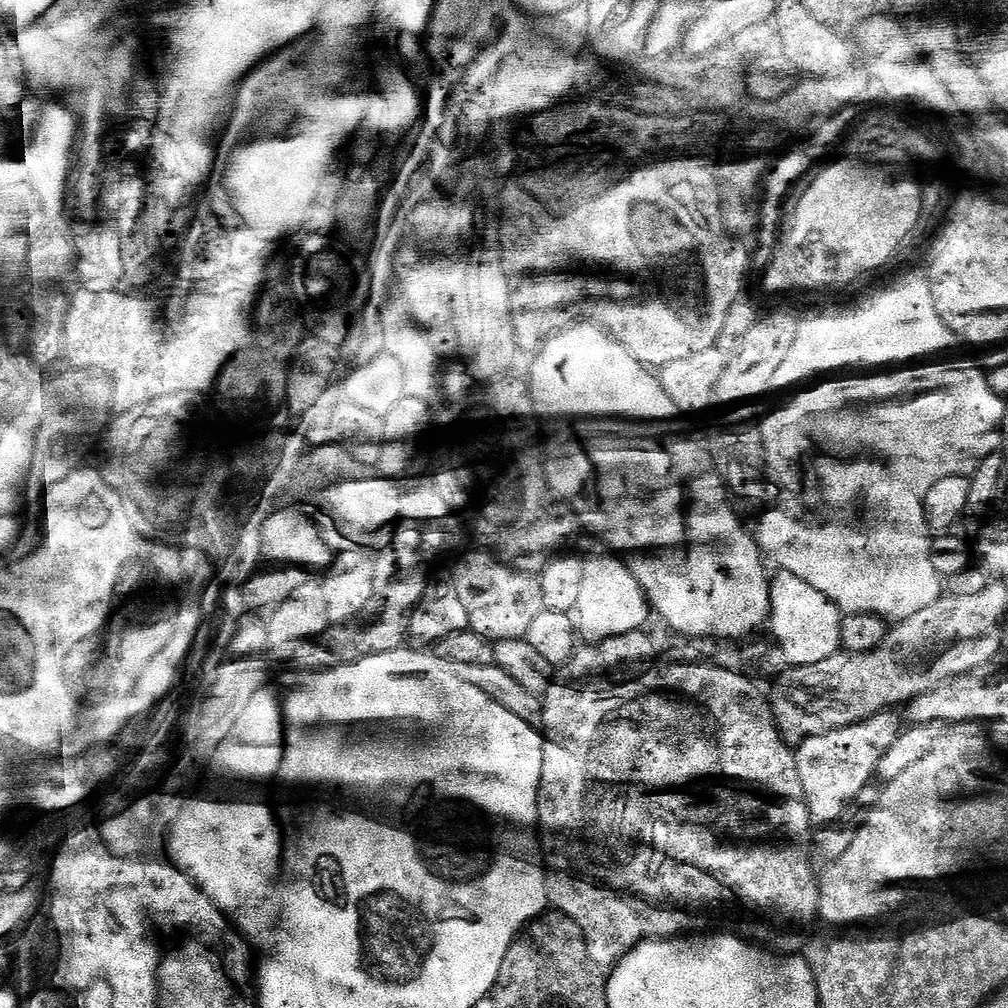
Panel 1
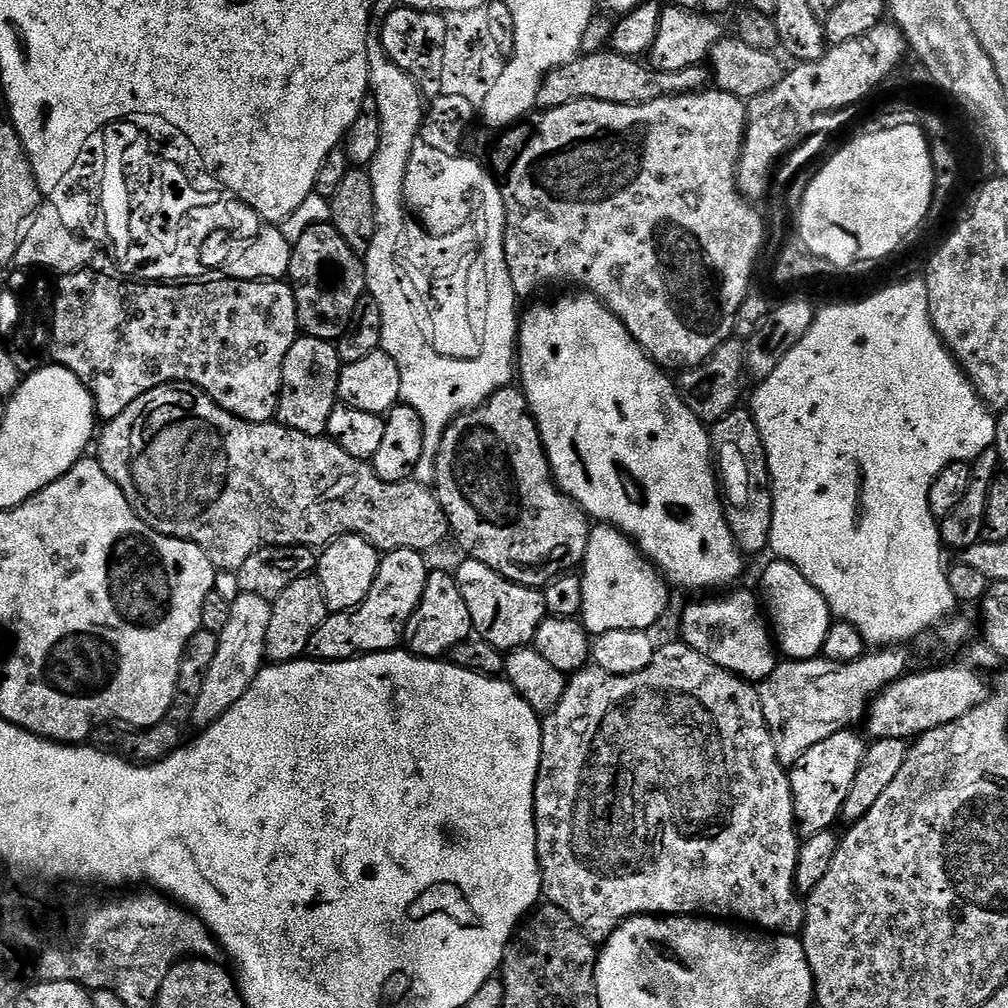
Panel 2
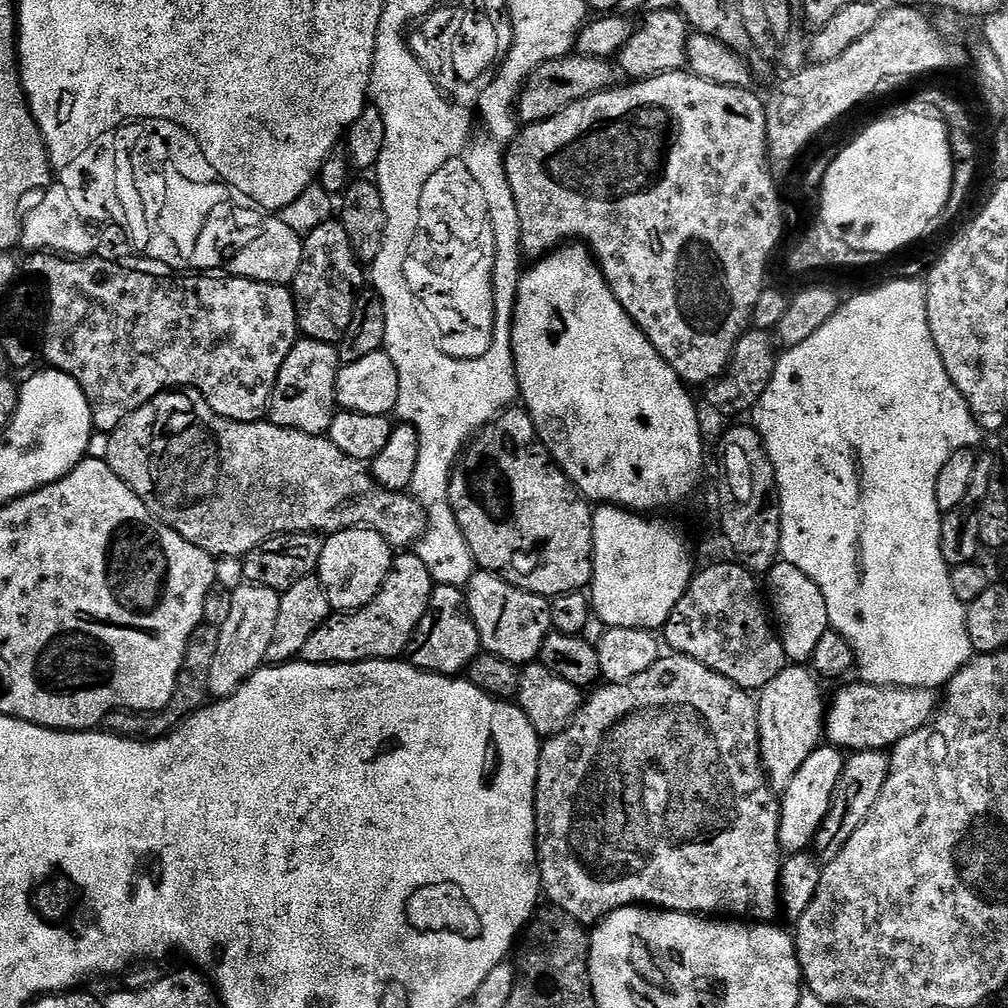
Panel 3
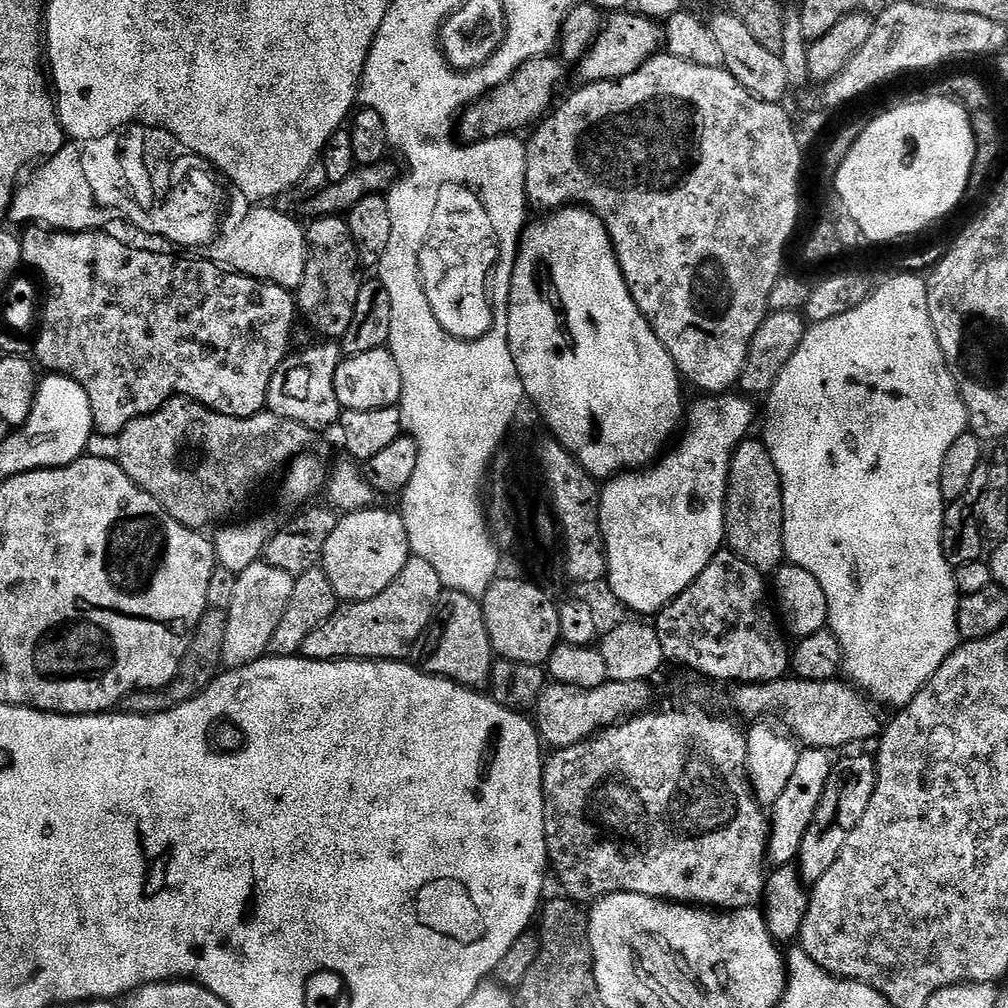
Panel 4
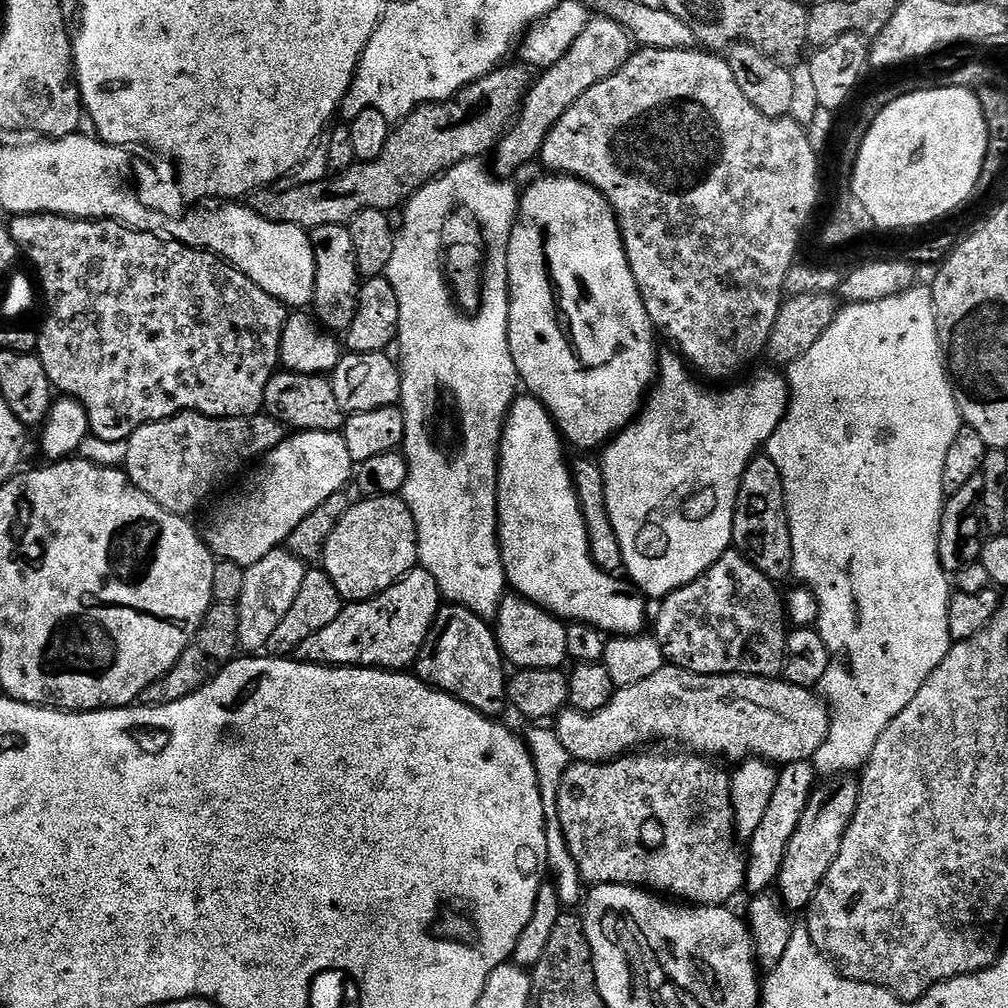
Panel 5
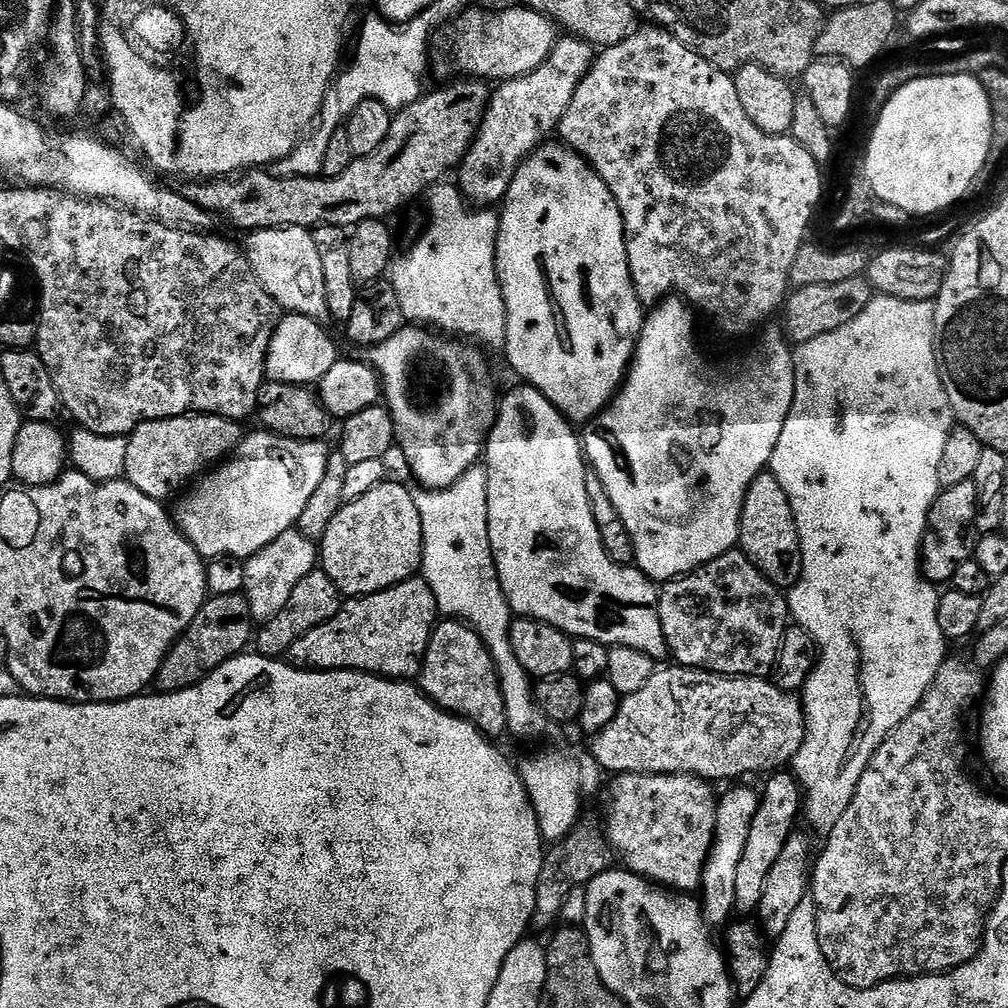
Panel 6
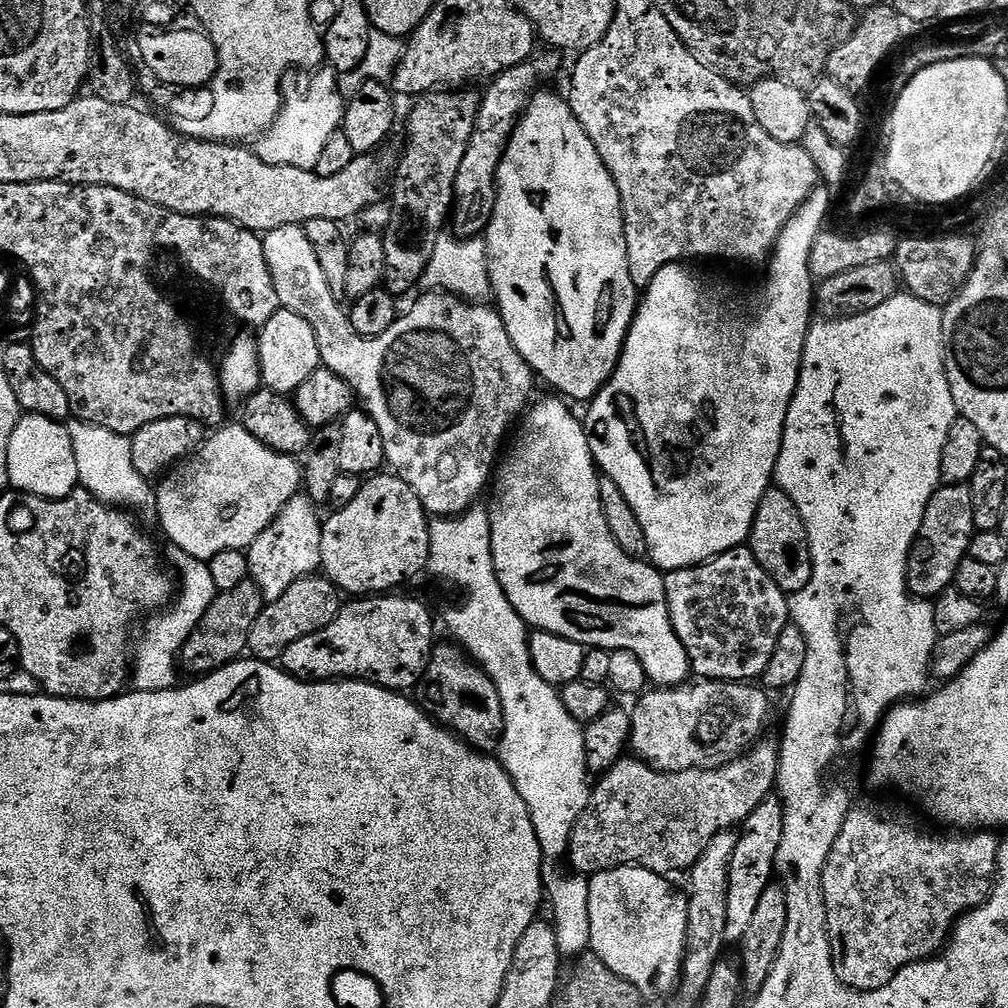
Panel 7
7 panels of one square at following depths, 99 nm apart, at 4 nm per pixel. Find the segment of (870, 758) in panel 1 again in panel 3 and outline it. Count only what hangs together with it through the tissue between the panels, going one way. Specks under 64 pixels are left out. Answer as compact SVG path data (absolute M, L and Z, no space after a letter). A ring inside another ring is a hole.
M835 746L818 747L786 786L780 796L780 847L785 853L803 852L815 841L842 778L845 759L845 753Z

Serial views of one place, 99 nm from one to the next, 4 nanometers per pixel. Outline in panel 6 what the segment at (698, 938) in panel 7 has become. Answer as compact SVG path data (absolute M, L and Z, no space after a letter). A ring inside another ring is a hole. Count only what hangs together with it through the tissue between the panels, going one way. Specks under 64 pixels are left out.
M732 786L728 793L721 795L719 797L716 806L716 829L714 830L714 842L712 843L712 849L708 855L708 861L704 867L704 873L700 879L700 887L698 889L699 895L702 897L702 907L704 910L704 921L707 922L709 926L717 926L716 924L721 924L721 926L727 925L729 921L733 919L734 913L736 912L736 899L738 898L737 893L737 879L738 879L738 862L742 862L742 854L746 850L746 838L750 838L750 822L754 822L754 814L758 814L758 806L760 805L761 793L756 792L752 788L736 788L740 786Z

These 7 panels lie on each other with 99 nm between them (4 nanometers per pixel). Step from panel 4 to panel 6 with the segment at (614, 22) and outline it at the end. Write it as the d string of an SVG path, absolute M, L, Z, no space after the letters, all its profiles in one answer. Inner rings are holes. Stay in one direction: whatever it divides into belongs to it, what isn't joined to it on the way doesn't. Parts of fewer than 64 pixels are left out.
M561 35L550 58L538 70L505 80L493 91L482 126L478 126L478 134L458 169L458 187L466 200L484 210L503 201L522 162L559 129L570 102L574 102L574 90L582 86L582 78L592 69L597 55L597 49L588 41Z

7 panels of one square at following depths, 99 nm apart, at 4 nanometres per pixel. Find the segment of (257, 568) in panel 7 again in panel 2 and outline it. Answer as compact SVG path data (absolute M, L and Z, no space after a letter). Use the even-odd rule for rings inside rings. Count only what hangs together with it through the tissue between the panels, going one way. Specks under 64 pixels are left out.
M241 592L240 597L231 601L230 608L232 617L229 618L228 625L221 630L220 641L215 641L214 662L206 674L206 682L202 682L202 690L192 711L193 725L200 730L222 718L222 714L226 714L226 710L230 710L230 706L234 706L234 702L238 702L238 698L246 694L246 690L266 664L264 647L266 630L270 626L271 603L258 600L249 592Z

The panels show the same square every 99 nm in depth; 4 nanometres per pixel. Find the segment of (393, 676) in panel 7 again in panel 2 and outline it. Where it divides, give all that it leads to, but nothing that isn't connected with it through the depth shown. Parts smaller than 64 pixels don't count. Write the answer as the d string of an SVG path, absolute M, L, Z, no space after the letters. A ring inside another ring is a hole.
M399 548L383 553L370 594L351 612L333 612L310 638L307 655L313 660L354 660L369 652L391 652L405 639L408 623L422 602L430 571L425 553Z

